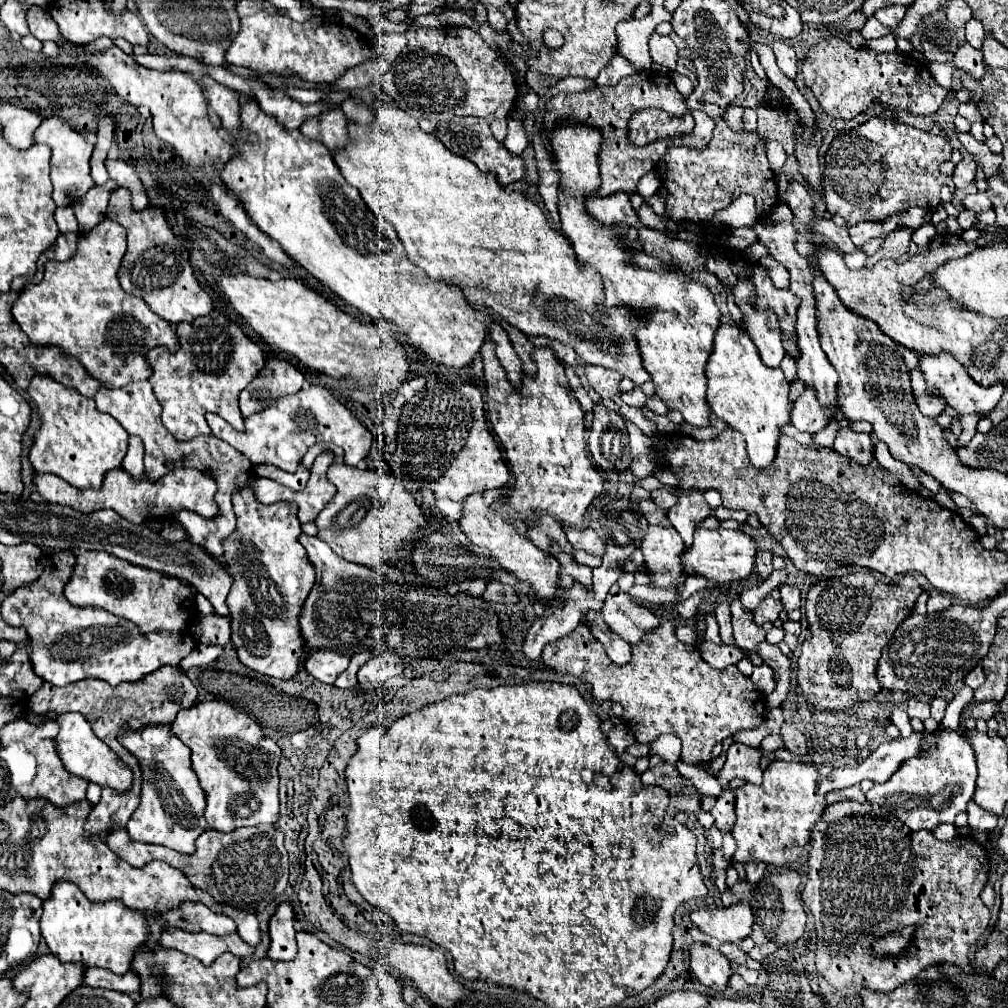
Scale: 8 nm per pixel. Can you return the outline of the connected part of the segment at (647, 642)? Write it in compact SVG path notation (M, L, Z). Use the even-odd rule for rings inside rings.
M661 619L659 623L661 623L661 625L657 625L651 633L645 633L645 637L641 637L641 641L639 641L637 645L631 647L631 661L625 663L625 665L613 663L613 661L605 655L605 651L601 649L601 645L597 645L597 643L593 643L593 641L585 643L585 639L575 639L573 635L567 635L567 637L561 639L561 641L555 641L555 643L545 645L545 647L543 647L543 657L541 657L541 661L543 661L545 665L549 665L551 669L555 669L557 673L573 675L573 677L583 679L585 683L591 683L591 691L593 691L593 695L595 695L595 699L597 699L599 703L603 703L603 701L607 701L607 699L609 699L611 703L619 703L619 705L623 707L623 721L625 721L625 725L631 729L631 733L633 733L633 737L635 737L637 743L651 743L659 733L673 733L673 735L677 735L677 737L681 739L681 745L683 745L683 763L695 765L695 763L701 763L701 761L709 761L709 759L711 759L711 749L713 749L714 745L721 743L723 739L737 733L737 731L755 729L755 727L759 727L759 725L763 723L763 719L765 719L765 701L763 701L763 695L757 693L757 689L753 687L753 683L749 681L749 677L743 675L743 673L737 669L737 665L729 665L729 667L725 667L725 669L713 669L713 667L709 667L709 665L705 663L705 659L701 657L701 653L699 653L695 647L687 647L685 643L679 643L679 641L675 639L675 631L673 631L673 625L671 625L669 619Z

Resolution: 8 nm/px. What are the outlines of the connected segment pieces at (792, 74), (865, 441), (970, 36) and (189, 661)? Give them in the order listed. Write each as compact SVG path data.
M775 41L775 43L773 43L773 53L775 53L775 57L777 57L779 69L781 69L789 79L795 81L795 77L797 77L797 55L795 55L795 49L789 47L789 45L783 43L783 41Z
M843 429L837 437L835 437L835 445L833 449L841 455L847 455L851 459L855 459L861 465L867 465L873 457L871 453L871 437L867 433L857 433L853 429Z
M971 19L967 25L965 25L965 31L967 31L967 41L975 47L975 49L979 49L981 47L981 43L983 43L983 37L985 37L985 29L983 29L983 23L981 21L977 21L977 19Z
M197 645L197 649L185 657L185 661L181 661L181 669L187 671L189 667L201 667L201 665L209 665L213 661L217 661L223 655L223 647L207 647L207 645Z

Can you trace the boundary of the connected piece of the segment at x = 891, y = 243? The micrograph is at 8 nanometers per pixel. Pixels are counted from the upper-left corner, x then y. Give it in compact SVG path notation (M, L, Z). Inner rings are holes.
M897 227L895 231L891 231L885 237L883 245L871 257L867 257L865 267L873 267L879 259L899 259L901 255L907 253L911 237L913 237L913 229L911 227Z

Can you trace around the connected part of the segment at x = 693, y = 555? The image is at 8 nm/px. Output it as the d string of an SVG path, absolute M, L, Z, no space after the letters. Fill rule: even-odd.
M699 529L695 531L693 547L685 551L685 565L689 565L689 573L699 573L707 579L717 581L719 585L731 585L749 577L759 545L761 541L741 529Z

